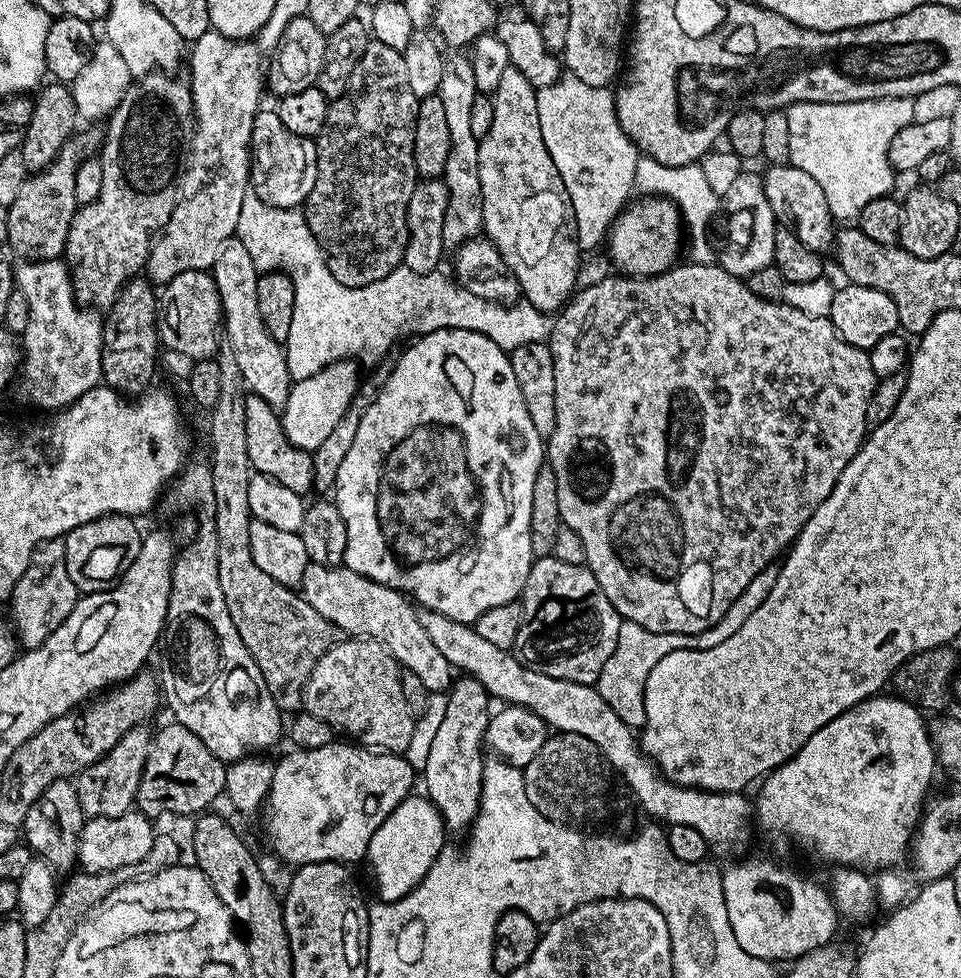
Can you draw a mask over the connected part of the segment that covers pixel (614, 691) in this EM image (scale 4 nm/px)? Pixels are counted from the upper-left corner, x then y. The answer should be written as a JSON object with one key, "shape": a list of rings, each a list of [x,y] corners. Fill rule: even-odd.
{"shape":[[[775,567],[764,568],[754,578],[754,582],[750,582],[750,586],[746,586],[746,590],[742,590],[742,594],[738,594],[738,598],[734,598],[730,610],[726,610],[726,614],[722,614],[720,621],[693,636],[647,632],[637,624],[621,623],[614,654],[610,654],[610,658],[606,658],[606,666],[602,666],[602,674],[595,682],[598,694],[614,708],[614,712],[618,714],[619,718],[622,718],[623,722],[626,722],[626,726],[633,730],[643,728],[646,722],[644,683],[646,678],[650,678],[650,670],[654,670],[654,666],[658,666],[658,662],[663,656],[676,652],[680,648],[713,648],[726,642],[726,638],[738,634],[738,630],[742,630],[742,622],[746,622],[746,618],[750,618],[750,614],[754,614],[754,610],[758,610],[758,606],[762,606],[766,594],[770,594],[777,575]]]}

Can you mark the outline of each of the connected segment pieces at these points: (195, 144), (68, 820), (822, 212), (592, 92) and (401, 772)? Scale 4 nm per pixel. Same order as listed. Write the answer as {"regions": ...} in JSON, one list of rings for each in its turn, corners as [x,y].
{"regions":[[[[210,30],[202,38],[191,41],[192,76],[190,83],[195,112],[195,132],[192,136],[192,161],[187,161],[182,184],[192,188],[177,199],[174,210],[164,228],[159,229],[148,250],[146,261],[147,279],[163,286],[170,278],[186,274],[186,270],[209,271],[222,250],[222,242],[237,235],[241,227],[239,216],[242,214],[242,198],[250,187],[250,149],[252,147],[252,123],[256,113],[261,111],[260,91],[266,88],[266,67],[260,61],[262,52],[251,39],[231,40],[221,32]]],[[[71,779],[55,780],[36,799],[26,814],[22,836],[37,857],[43,859],[57,874],[68,874],[77,867],[78,842],[86,817],[80,808],[75,783]]],[[[791,162],[774,164],[765,169],[762,179],[766,202],[770,202],[770,210],[774,210],[777,221],[794,234],[798,234],[798,238],[802,238],[802,242],[806,242],[810,250],[827,253],[827,248],[829,251],[834,244],[834,217],[832,205],[826,202],[826,194],[822,194],[823,187],[818,186],[818,182],[814,182],[814,178],[810,178],[806,170]]],[[[564,74],[552,85],[539,89],[537,100],[542,142],[546,142],[546,150],[558,166],[574,210],[576,244],[581,253],[591,253],[591,248],[605,243],[613,220],[629,203],[641,153],[618,122],[611,87],[586,86],[586,82]]],[[[333,742],[326,746],[318,746],[317,748],[292,750],[289,756],[282,757],[278,762],[275,761],[272,769],[272,786],[268,789],[266,801],[266,812],[268,808],[268,840],[272,843],[273,854],[281,856],[286,863],[292,864],[291,866],[313,864],[314,862],[322,862],[323,860],[339,860],[341,862],[353,862],[352,860],[363,861],[368,854],[370,838],[374,838],[374,830],[378,830],[378,826],[382,826],[382,822],[386,822],[389,814],[413,791],[412,777],[414,777],[414,771],[403,755],[383,750],[376,751],[371,748],[357,746],[352,742],[340,743],[344,744]]]]}

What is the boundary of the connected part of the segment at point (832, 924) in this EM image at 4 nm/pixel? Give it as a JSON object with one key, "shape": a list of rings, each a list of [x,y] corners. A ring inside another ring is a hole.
{"shape":[[[744,860],[741,864],[730,865],[728,869],[725,867],[722,875],[726,914],[734,929],[734,938],[738,938],[738,946],[742,946],[746,954],[769,962],[791,962],[802,954],[810,954],[810,950],[818,950],[823,944],[833,943],[838,915],[829,889],[823,883],[820,885],[800,872],[779,868],[772,860]]]}

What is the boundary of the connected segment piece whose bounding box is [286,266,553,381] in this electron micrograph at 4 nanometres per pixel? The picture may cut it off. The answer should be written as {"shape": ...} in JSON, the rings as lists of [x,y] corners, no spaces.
{"shape":[[[401,266],[390,270],[386,278],[361,288],[351,288],[337,280],[328,280],[328,276],[320,276],[320,320],[300,320],[295,317],[294,322],[290,322],[290,334],[286,341],[286,366],[293,381],[305,380],[318,374],[335,360],[355,358],[361,365],[375,366],[387,357],[384,355],[391,350],[392,343],[408,331],[416,332],[412,334],[423,334],[443,328],[470,330],[490,338],[490,342],[509,354],[518,346],[526,346],[526,342],[544,342],[549,339],[553,321],[534,306],[527,302],[507,305],[478,298],[478,295],[470,294],[460,284],[451,279],[448,281],[442,273],[443,271],[437,270],[419,276],[414,274],[414,270]]]}

